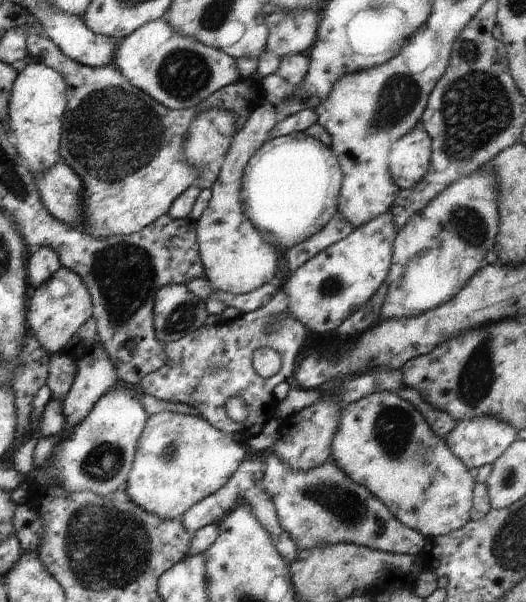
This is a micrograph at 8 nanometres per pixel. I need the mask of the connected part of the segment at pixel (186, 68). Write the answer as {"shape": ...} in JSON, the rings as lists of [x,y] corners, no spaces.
{"shape":[[[163,18],[141,25],[118,42],[113,63],[129,83],[174,111],[196,107],[220,88],[241,80],[232,56],[177,34]]]}

